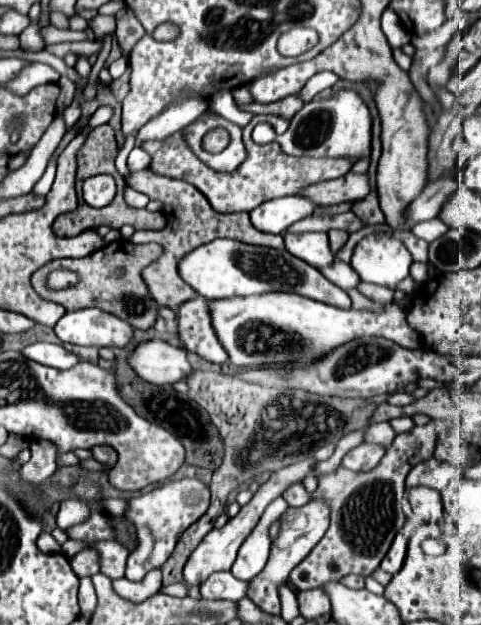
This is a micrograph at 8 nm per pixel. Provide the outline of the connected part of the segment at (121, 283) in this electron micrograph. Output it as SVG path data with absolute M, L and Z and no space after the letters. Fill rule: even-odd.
M117 240L117 242L111 242L111 244L103 246L103 248L99 248L97 252L93 252L91 256L85 256L85 258L51 260L49 264L41 266L31 276L31 284L33 284L33 290L41 298L57 302L57 304L65 306L67 310L81 310L81 308L87 308L87 306L97 306L97 308L101 308L101 310L105 310L109 314L115 314L115 316L127 320L133 328L149 330L155 324L157 316L159 316L159 304L149 294L149 288L147 288L141 272L143 272L145 266L155 262L161 254L163 254L163 246L161 244L135 246L135 244L129 244L125 240ZM55 268L69 268L69 270L77 272L81 276L79 284L75 284L71 288L65 288L65 290L51 292L49 288L45 288L45 278ZM117 270L125 270L125 274L123 276L115 276Z

